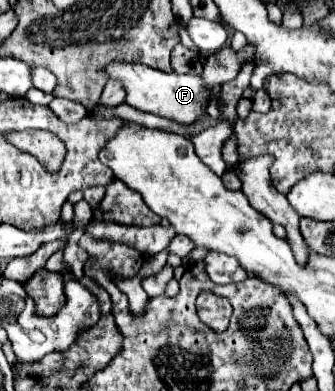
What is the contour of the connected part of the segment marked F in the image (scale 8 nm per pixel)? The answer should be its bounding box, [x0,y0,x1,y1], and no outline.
[106,63,214,127]

